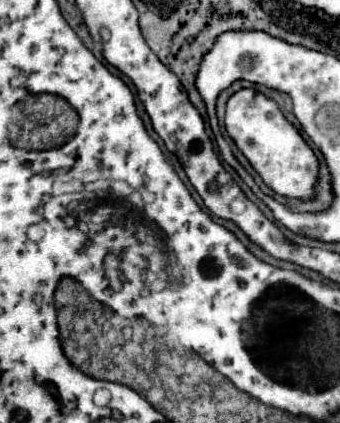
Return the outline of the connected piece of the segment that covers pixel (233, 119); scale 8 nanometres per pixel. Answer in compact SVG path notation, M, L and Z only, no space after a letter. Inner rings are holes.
M242 89L232 95L226 105L226 131L274 193L294 199L310 199L314 195L314 183L318 179L318 159L300 137L300 133L292 127L292 123L286 121L286 117L272 99L254 89Z

